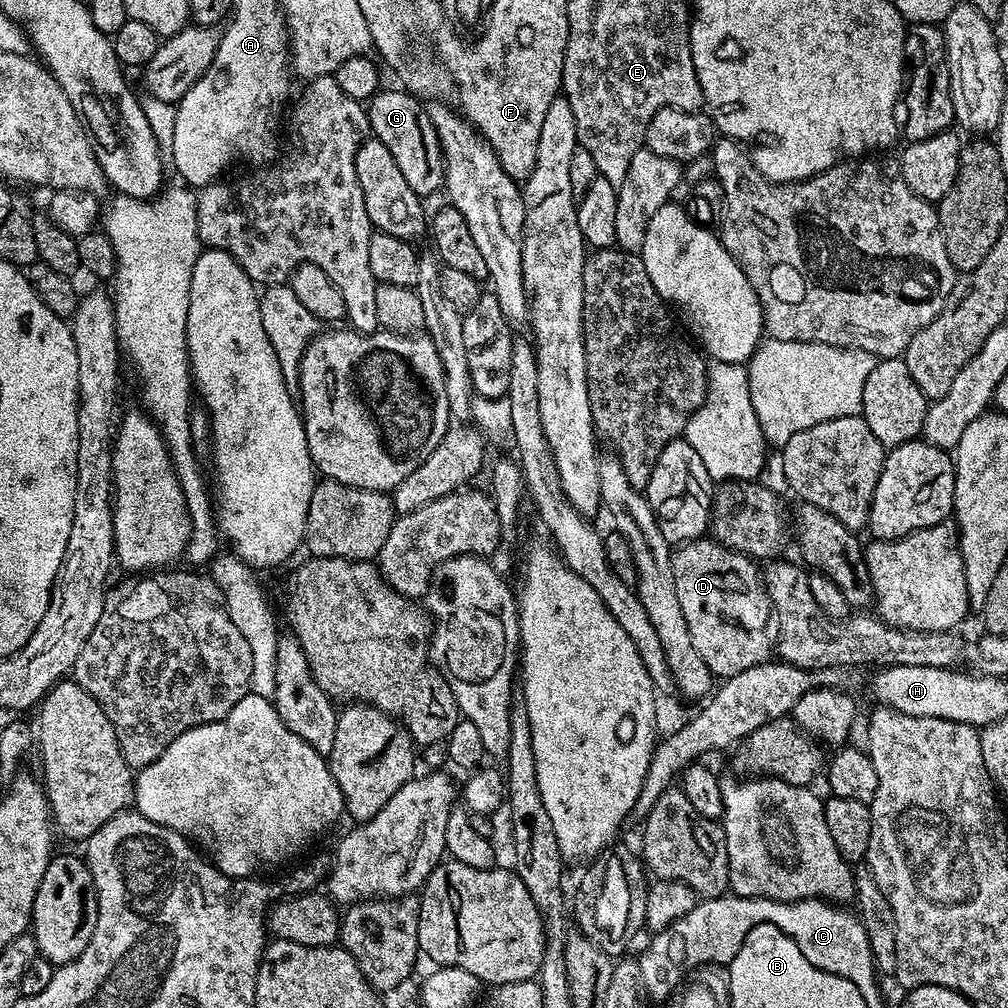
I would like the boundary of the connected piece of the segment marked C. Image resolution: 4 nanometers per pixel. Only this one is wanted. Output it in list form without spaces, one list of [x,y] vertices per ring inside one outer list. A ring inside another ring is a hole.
[[[732,894],[727,898],[701,899],[690,914],[678,918],[678,922],[651,937],[652,945],[645,950],[644,956],[639,957],[640,979],[648,989],[649,997],[656,1002],[662,999],[660,974],[664,976],[668,966],[676,964],[676,958],[680,962],[690,950],[696,950],[690,946],[702,946],[702,958],[714,956],[718,958],[718,966],[728,966],[738,954],[746,934],[760,923],[773,923],[807,956],[812,956],[812,960],[824,960],[824,964],[844,964],[844,972],[868,972],[868,968],[860,968],[856,960],[848,960],[848,956],[868,956],[871,952],[864,930],[839,907],[823,900],[797,900],[781,904],[778,900],[741,898]]]

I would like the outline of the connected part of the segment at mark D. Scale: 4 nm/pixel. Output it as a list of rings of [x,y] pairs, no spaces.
[[[712,538],[693,540],[691,544],[677,547],[672,554],[674,590],[678,590],[678,602],[686,618],[686,626],[692,635],[698,654],[712,671],[713,677],[727,678],[742,670],[765,663],[774,652],[774,636],[768,633],[768,619],[773,619],[772,602],[764,589],[761,569],[755,559],[735,548],[725,548]]]

